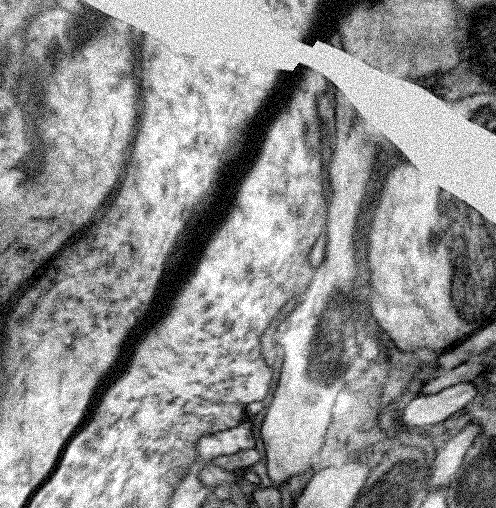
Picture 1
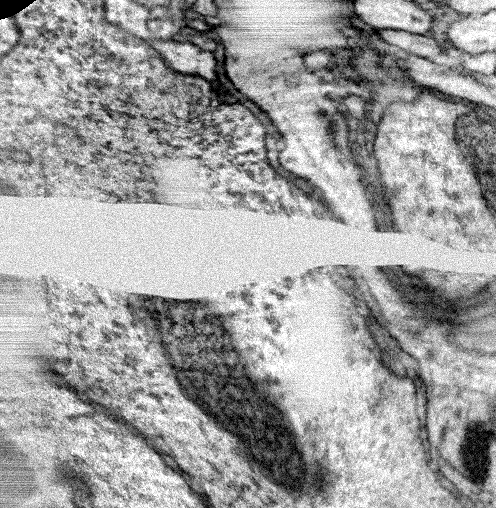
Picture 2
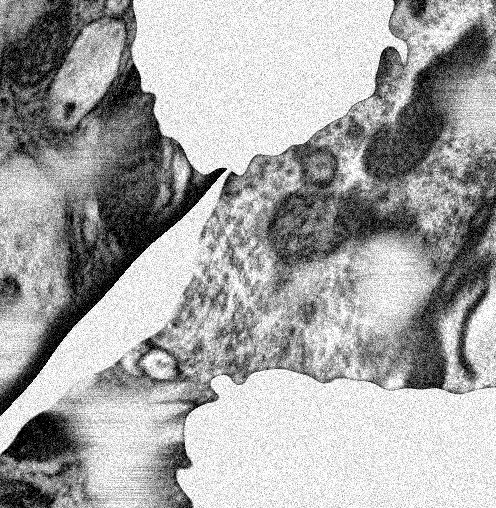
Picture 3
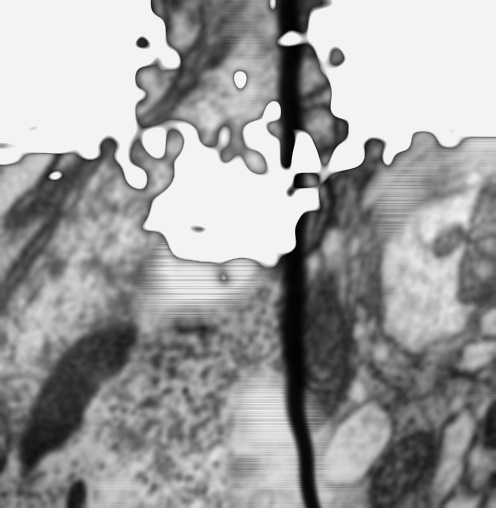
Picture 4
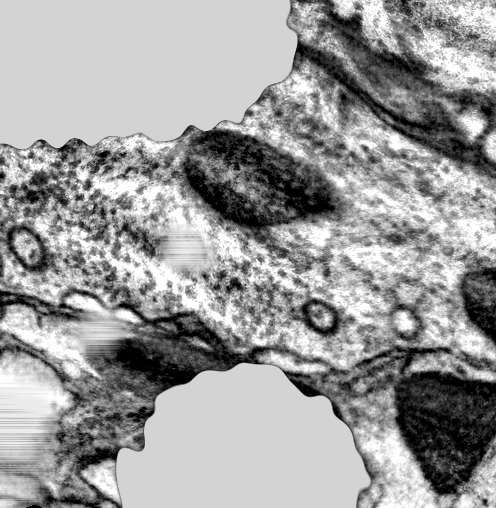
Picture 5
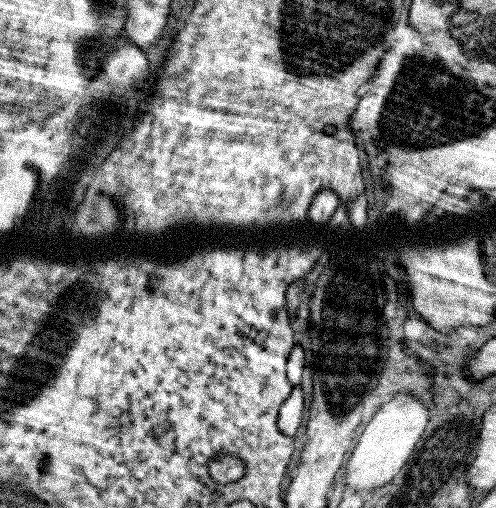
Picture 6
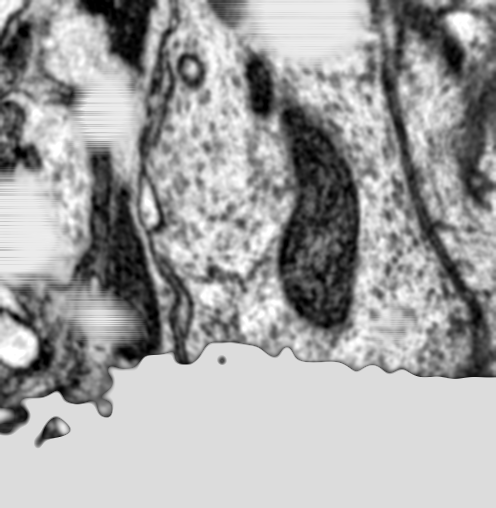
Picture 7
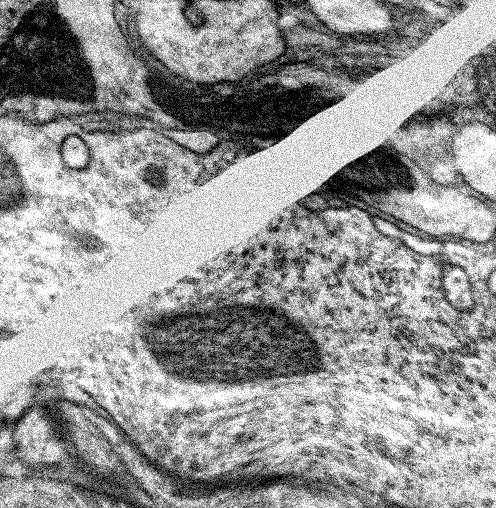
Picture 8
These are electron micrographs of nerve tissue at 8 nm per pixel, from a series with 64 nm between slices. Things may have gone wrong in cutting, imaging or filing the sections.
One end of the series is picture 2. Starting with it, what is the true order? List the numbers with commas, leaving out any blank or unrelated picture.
2, 1, 7, 8, 5, 6, 4, 3

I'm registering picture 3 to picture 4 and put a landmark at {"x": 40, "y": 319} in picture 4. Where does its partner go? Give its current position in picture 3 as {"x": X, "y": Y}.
{"x": 438, "y": 201}

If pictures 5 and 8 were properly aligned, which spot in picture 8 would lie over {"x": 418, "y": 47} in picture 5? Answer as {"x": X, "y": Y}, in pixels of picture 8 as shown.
{"x": 85, "y": 492}

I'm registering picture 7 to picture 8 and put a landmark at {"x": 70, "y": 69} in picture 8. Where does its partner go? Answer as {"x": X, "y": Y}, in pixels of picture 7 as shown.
{"x": 122, "y": 43}

